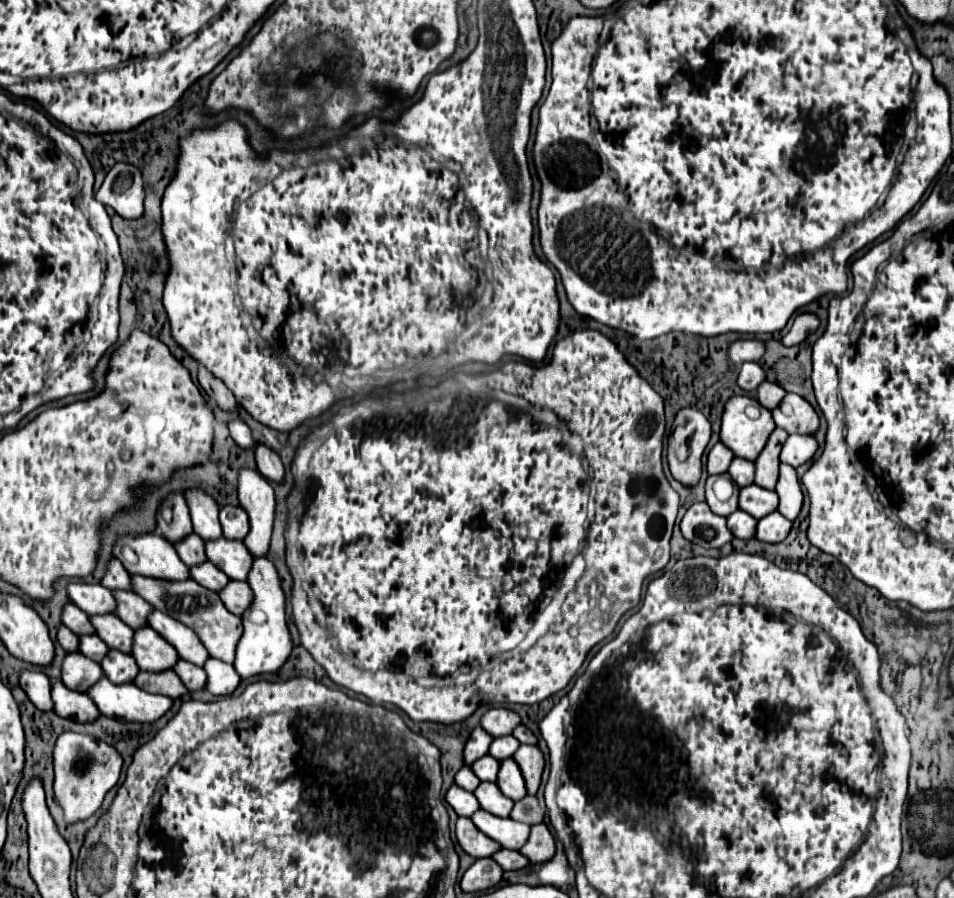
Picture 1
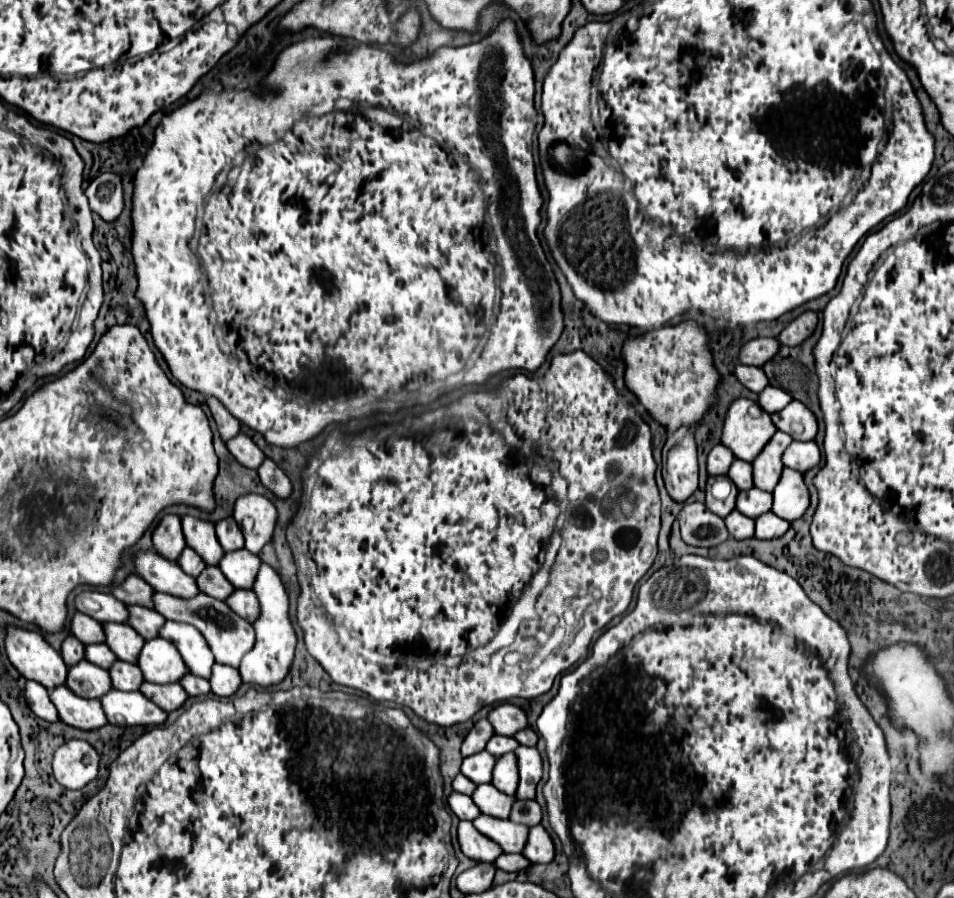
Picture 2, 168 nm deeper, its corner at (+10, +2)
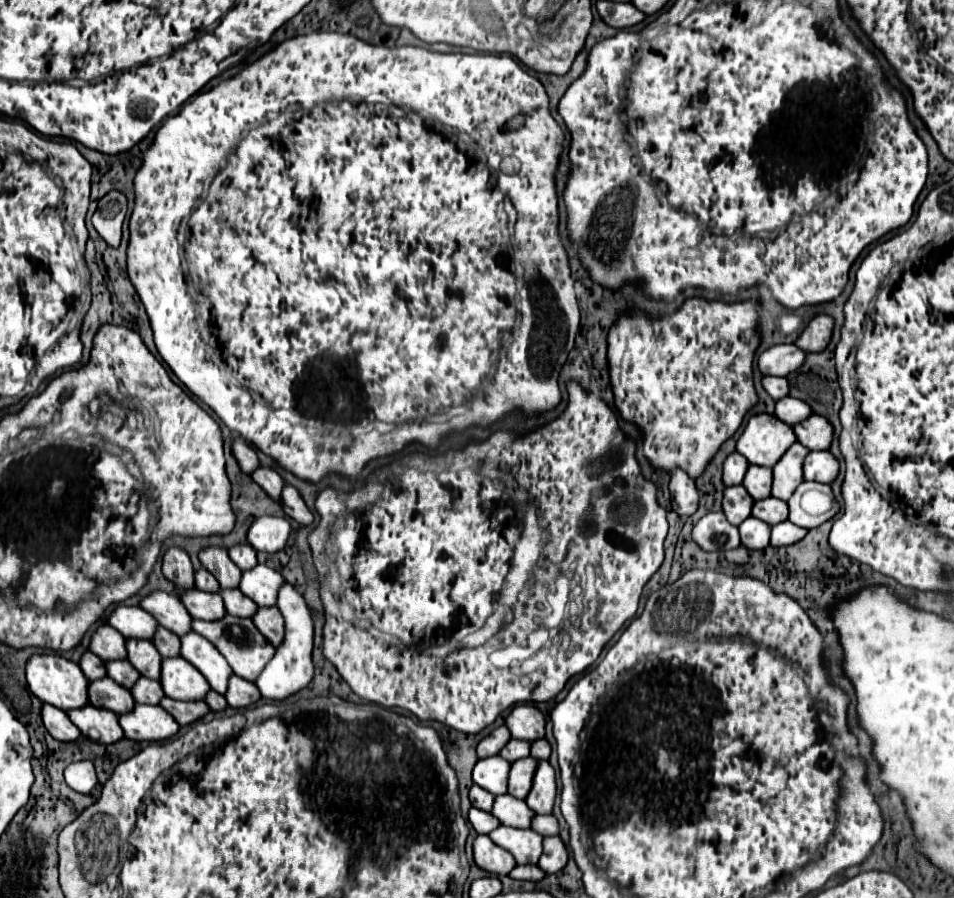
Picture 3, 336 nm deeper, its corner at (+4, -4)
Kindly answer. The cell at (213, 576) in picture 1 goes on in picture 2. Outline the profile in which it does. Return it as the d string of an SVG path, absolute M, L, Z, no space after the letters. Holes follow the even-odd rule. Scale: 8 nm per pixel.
M206 567L202 571L202 575L196 577L196 585L202 593L206 593L214 599L220 599L220 601L224 601L234 591L232 583L228 583L228 579L224 579L224 575L218 567Z

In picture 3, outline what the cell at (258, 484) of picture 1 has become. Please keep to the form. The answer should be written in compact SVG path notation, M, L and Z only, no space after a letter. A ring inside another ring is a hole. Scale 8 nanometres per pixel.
M258 517L248 531L248 541L256 551L278 553L286 547L290 533L292 533L292 527L286 519L282 519L282 517Z

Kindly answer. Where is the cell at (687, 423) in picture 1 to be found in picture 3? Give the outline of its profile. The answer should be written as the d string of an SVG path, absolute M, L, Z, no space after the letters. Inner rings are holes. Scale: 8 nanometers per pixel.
M678 469L672 475L670 481L670 493L672 493L672 509L680 515L680 517L690 517L696 509L698 509L698 491L694 481L690 481L690 477Z

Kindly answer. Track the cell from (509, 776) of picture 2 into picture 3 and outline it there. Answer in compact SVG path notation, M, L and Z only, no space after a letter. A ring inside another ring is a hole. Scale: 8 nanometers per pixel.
M534 757L514 761L512 769L510 769L508 793L518 797L518 799L526 799L526 795L532 789L532 779L534 779L534 769L536 767L538 767L538 759L534 759Z

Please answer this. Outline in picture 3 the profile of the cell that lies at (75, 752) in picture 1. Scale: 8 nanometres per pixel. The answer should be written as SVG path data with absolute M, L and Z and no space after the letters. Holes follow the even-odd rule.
M92 761L70 763L64 771L64 777L66 777L66 783L78 793L90 793L94 789L94 785L98 783Z

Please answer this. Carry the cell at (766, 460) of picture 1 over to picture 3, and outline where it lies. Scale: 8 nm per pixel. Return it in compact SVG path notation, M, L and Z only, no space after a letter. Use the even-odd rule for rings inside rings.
M794 443L782 457L782 461L778 461L774 465L774 483L772 483L772 497L788 501L794 493L794 489L804 481L804 473L802 473L802 463L804 457L810 453L810 449L806 449L800 443Z

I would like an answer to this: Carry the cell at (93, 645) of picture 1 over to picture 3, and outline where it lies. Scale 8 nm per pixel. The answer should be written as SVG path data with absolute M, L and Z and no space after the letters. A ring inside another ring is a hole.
M126 659L124 661L108 661L106 663L106 669L108 669L108 675L118 683L118 685L124 685L126 689L138 681L140 673L134 669L134 665L130 665Z

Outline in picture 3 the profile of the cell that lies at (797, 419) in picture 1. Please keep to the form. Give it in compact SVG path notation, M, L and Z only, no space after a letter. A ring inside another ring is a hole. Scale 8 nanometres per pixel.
M810 415L802 423L794 425L794 433L810 451L828 451L834 439L834 427L822 415Z

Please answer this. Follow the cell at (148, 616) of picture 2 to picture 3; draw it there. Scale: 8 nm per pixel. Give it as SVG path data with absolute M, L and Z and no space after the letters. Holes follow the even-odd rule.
M158 627L152 643L156 645L156 649L160 651L160 655L166 659L166 657L178 657L178 645L180 645L180 637L174 635L172 631L164 629L164 627Z

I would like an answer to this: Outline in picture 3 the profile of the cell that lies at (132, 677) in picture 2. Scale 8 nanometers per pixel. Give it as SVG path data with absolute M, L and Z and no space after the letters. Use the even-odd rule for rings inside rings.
M140 677L136 681L136 685L130 689L136 703L148 703L148 705L158 705L160 699L164 697L162 693L162 685L158 685L158 681L154 679L146 679L146 677Z

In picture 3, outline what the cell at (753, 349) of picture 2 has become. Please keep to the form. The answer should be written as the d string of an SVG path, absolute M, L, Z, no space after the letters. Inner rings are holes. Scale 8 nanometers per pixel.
M774 345L760 355L758 367L762 375L786 377L794 373L794 369L800 369L804 359L806 359L806 351L802 351L796 345Z

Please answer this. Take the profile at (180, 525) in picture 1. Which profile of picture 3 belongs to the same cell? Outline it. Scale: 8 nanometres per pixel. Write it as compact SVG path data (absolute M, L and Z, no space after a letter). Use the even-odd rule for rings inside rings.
M170 547L162 561L162 571L168 581L174 583L176 589L192 589L194 587L194 569L186 551L178 547Z

